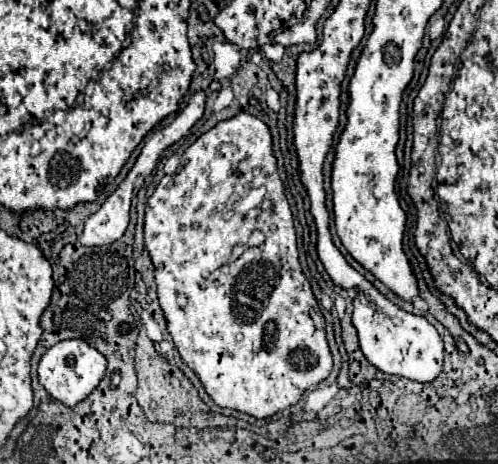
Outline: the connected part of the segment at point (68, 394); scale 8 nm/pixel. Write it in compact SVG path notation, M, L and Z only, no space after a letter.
M62 340L42 356L38 366L38 380L52 398L64 402L66 406L74 406L96 390L96 386L104 378L106 364L106 356L98 352L94 346L90 346L86 340Z

